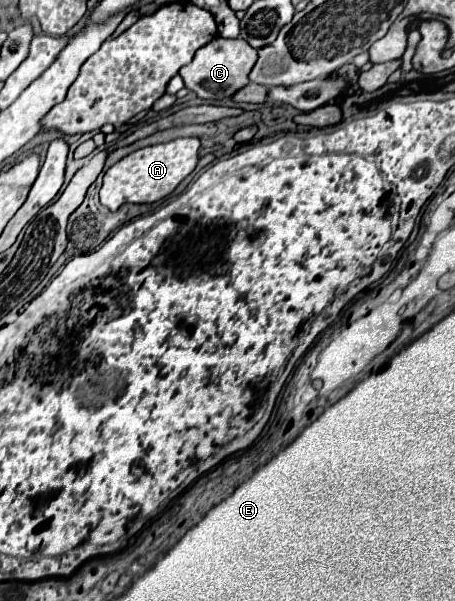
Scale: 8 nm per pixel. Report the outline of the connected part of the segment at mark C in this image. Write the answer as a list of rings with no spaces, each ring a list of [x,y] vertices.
[[[216,37],[208,45],[204,45],[200,51],[196,51],[192,63],[182,67],[180,75],[186,83],[186,87],[190,91],[194,91],[200,99],[212,99],[212,101],[230,99],[236,91],[240,91],[242,87],[248,85],[248,73],[252,71],[256,59],[258,59],[256,49],[248,47],[248,43],[244,43],[244,39]]]

